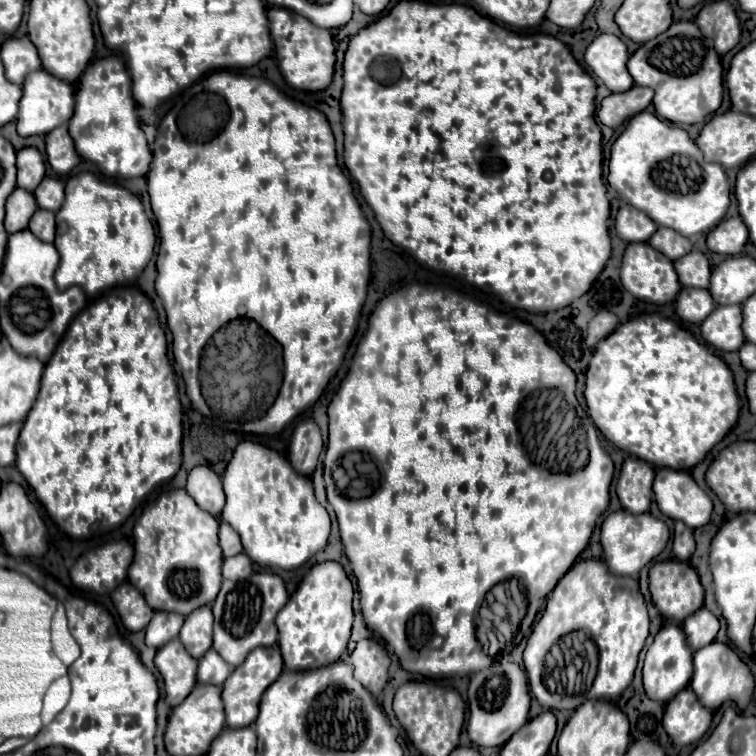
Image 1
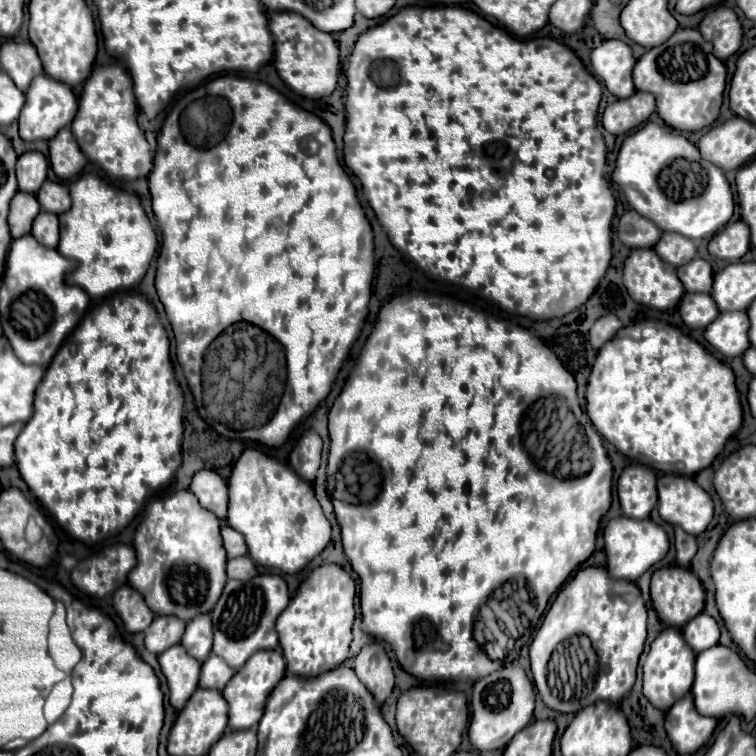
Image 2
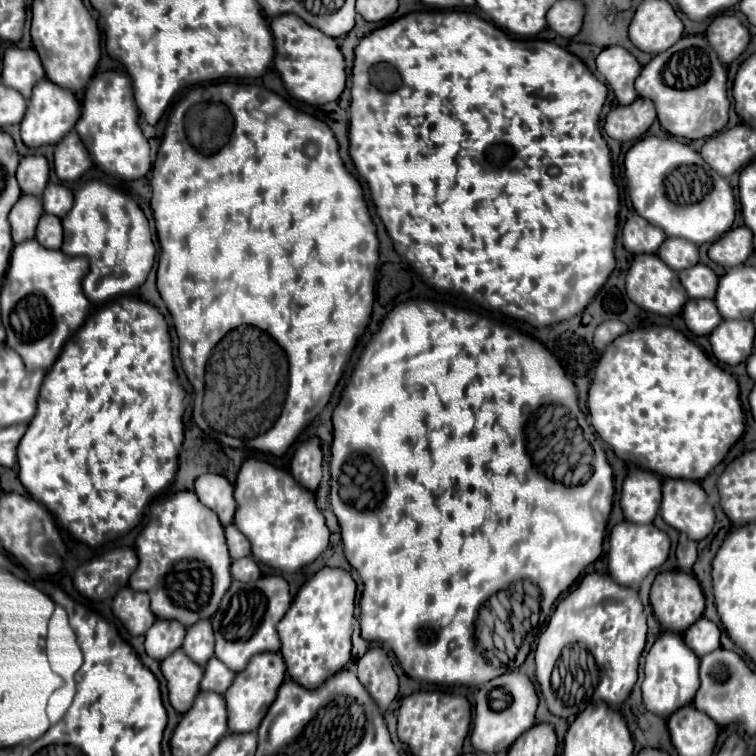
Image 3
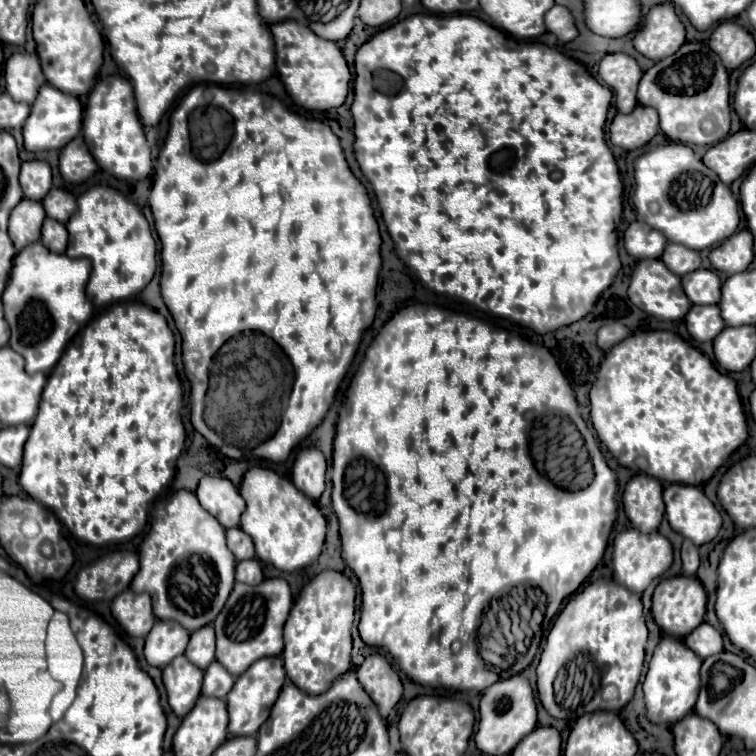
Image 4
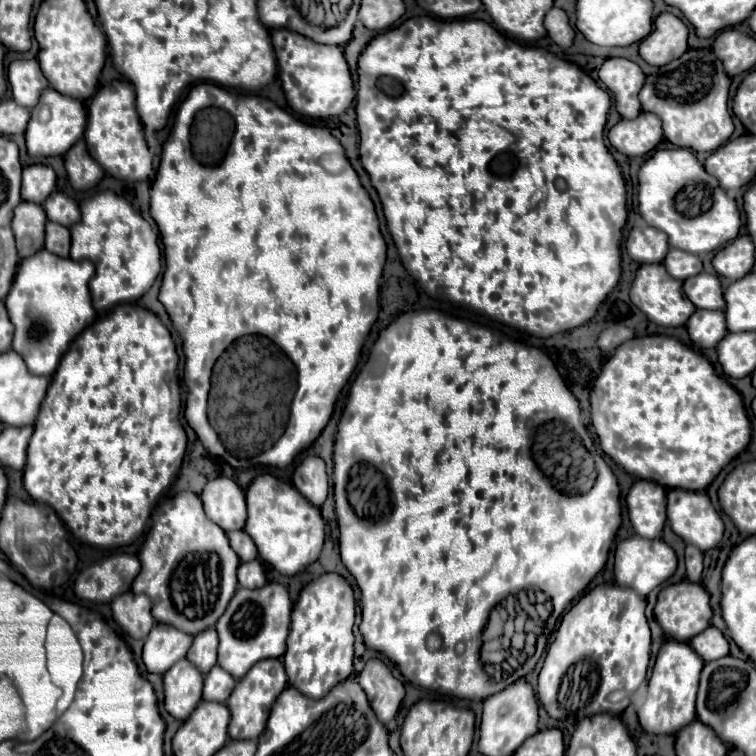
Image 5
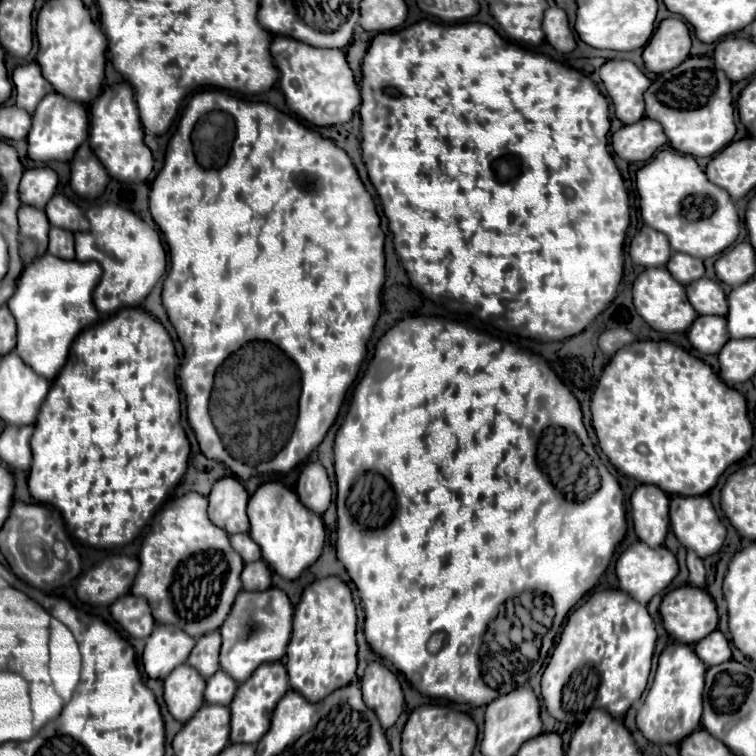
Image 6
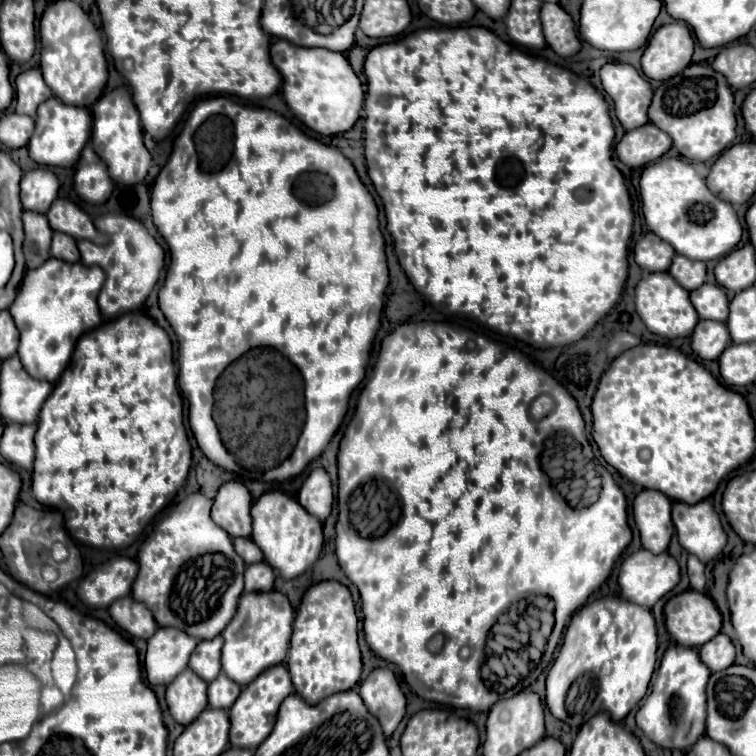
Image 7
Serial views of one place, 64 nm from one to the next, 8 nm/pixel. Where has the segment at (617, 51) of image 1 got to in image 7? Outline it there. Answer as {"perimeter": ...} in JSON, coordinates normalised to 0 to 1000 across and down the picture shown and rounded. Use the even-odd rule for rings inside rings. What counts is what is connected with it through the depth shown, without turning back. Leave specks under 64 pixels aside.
{"perimeter":[[[807,82],[794,93],[799,122],[812,135],[812,148],[825,172],[857,164],[857,140],[862,135],[862,116],[854,103],[833,85]]]}

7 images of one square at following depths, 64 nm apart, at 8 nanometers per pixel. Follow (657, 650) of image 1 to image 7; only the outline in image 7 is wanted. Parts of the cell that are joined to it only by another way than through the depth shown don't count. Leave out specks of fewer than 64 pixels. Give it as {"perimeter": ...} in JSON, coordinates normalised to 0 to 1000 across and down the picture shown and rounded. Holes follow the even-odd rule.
{"perimeter":[[[886,854],[878,862],[862,915],[841,942],[844,963],[873,989],[910,995],[926,974],[934,971],[934,905],[939,886],[929,878],[923,860],[905,854]]]}

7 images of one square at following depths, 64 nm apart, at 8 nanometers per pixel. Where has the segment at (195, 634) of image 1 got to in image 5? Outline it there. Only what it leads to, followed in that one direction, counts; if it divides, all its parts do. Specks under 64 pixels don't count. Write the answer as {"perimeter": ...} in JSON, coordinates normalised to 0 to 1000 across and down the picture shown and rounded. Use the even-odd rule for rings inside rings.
{"perimeter":[[[275,831],[257,844],[257,852],[249,860],[246,870],[267,892],[275,892],[275,884],[280,884],[286,878],[286,857],[288,857],[288,839],[283,831]]]}

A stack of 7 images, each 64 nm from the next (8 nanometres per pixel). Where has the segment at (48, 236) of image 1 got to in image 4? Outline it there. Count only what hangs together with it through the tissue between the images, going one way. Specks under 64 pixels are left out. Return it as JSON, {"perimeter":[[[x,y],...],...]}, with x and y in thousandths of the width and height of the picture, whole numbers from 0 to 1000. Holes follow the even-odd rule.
{"perimeter":[[[61,288],[58,299],[56,299],[56,317],[53,317],[66,333],[74,336],[85,336],[87,325],[90,325],[90,304],[85,296]]]}

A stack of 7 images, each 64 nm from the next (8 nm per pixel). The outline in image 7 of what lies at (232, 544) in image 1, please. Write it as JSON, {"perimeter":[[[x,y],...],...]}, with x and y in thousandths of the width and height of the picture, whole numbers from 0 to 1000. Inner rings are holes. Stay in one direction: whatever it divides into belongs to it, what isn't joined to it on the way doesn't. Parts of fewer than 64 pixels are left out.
{"perimeter":[[[310,712],[310,725],[312,730],[323,738],[325,746],[339,746],[339,743],[349,743],[347,728],[331,714],[331,712]]]}

